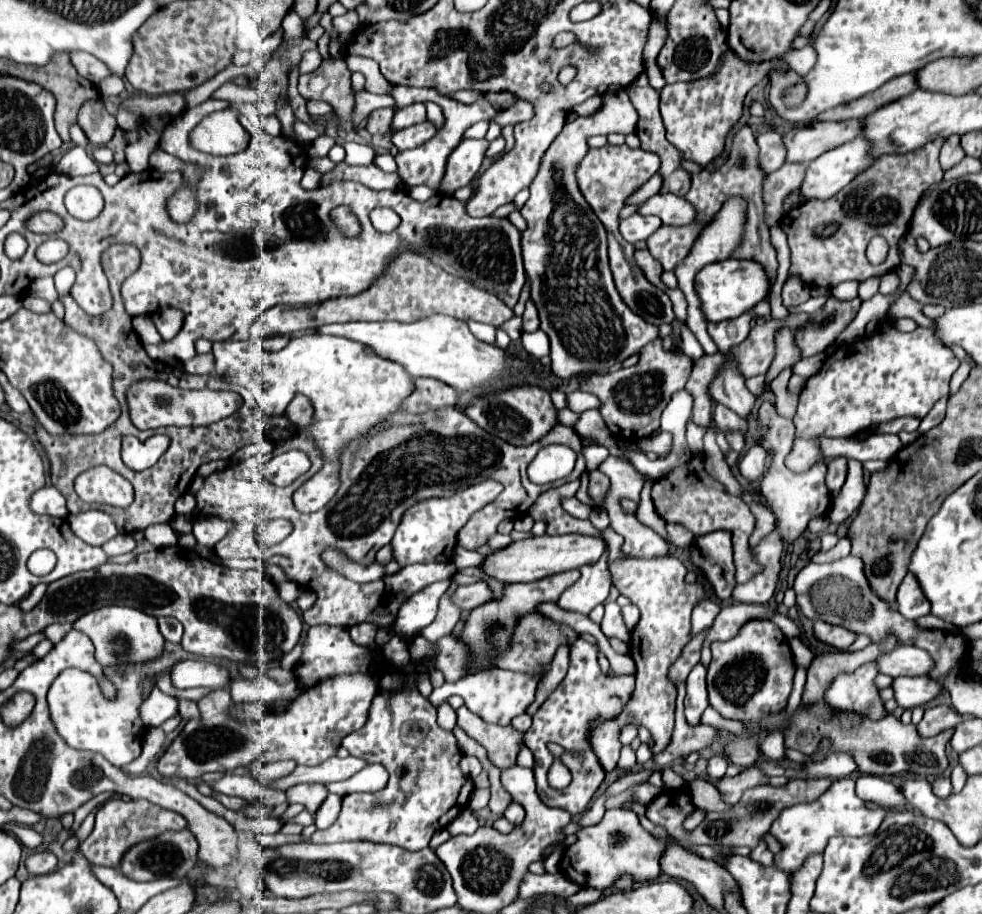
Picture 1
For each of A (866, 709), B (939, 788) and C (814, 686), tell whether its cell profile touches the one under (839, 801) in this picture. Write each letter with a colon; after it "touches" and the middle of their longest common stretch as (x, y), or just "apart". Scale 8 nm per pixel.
A: apart
B: apart
C: apart

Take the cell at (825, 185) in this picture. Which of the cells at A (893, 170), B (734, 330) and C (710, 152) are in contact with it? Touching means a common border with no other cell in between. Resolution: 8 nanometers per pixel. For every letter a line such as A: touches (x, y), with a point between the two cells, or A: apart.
A: touches (841, 188)
B: apart
C: apart

